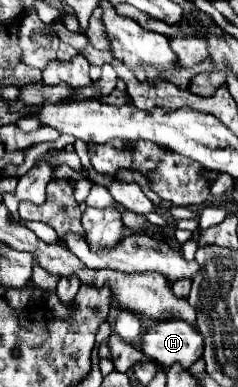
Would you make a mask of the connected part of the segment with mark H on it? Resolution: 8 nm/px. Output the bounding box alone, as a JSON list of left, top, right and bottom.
[139,320,203,368]

